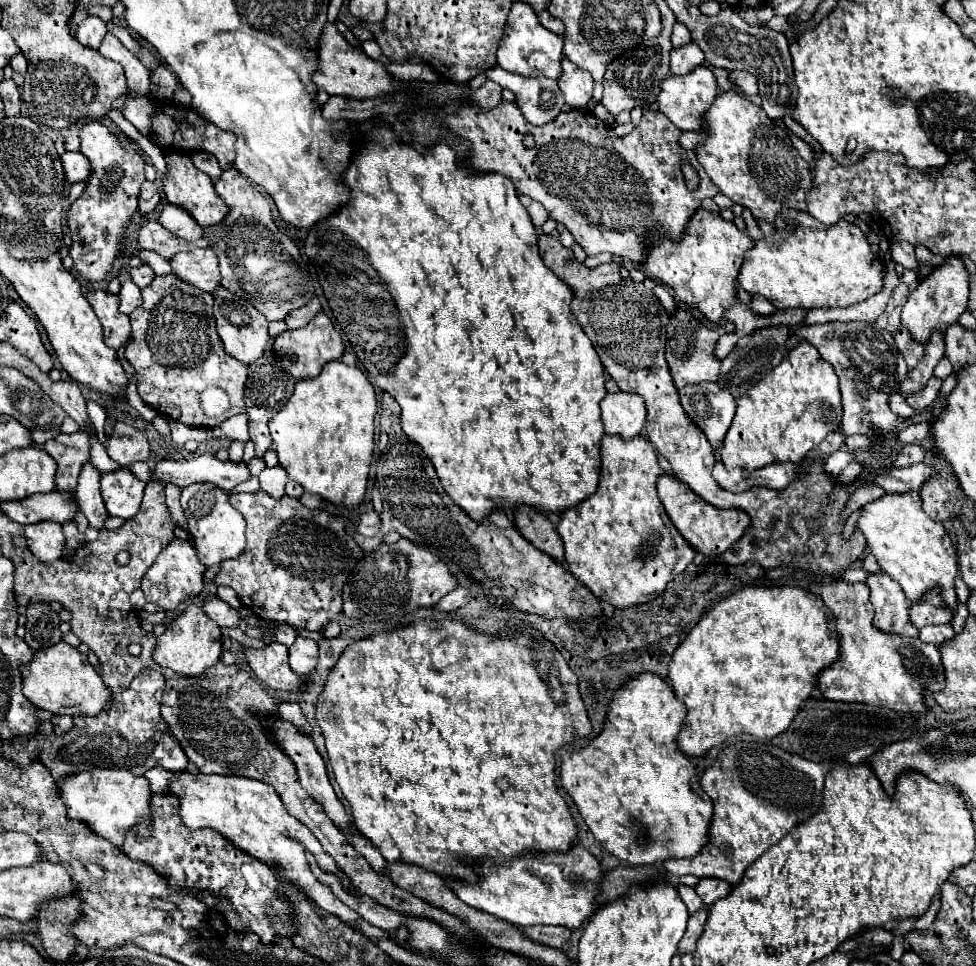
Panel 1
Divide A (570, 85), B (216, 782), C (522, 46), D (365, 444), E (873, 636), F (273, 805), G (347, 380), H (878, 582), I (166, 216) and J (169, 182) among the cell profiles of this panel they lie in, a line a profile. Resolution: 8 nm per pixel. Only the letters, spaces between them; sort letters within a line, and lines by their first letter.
A
B F
C
D G
E
H
I
J

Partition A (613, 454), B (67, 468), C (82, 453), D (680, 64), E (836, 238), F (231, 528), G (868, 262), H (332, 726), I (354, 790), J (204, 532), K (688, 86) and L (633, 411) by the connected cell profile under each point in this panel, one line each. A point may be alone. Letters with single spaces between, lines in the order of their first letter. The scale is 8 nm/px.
A
B C
D
E G
F J
H I
K
L

